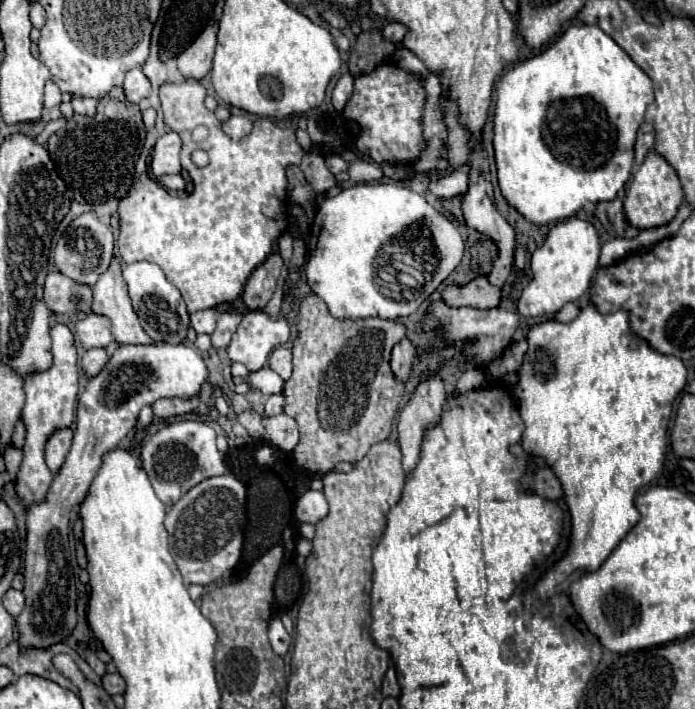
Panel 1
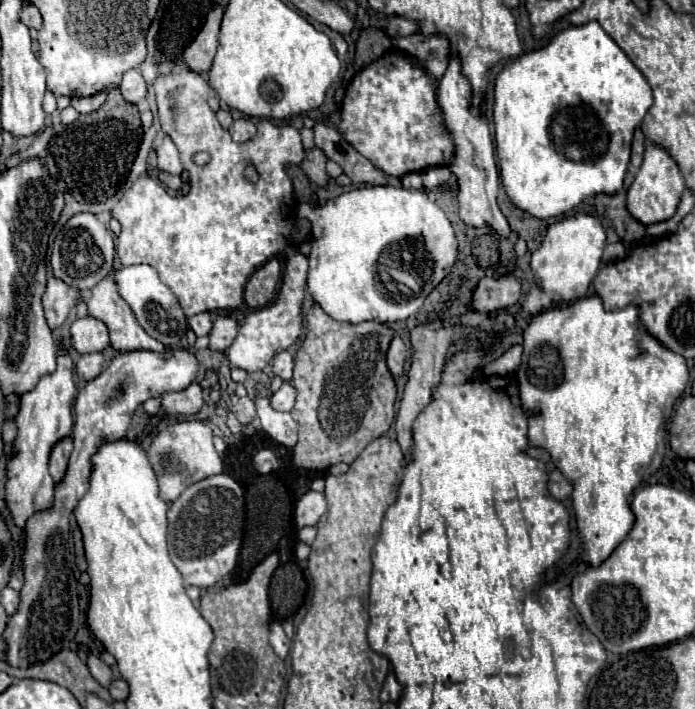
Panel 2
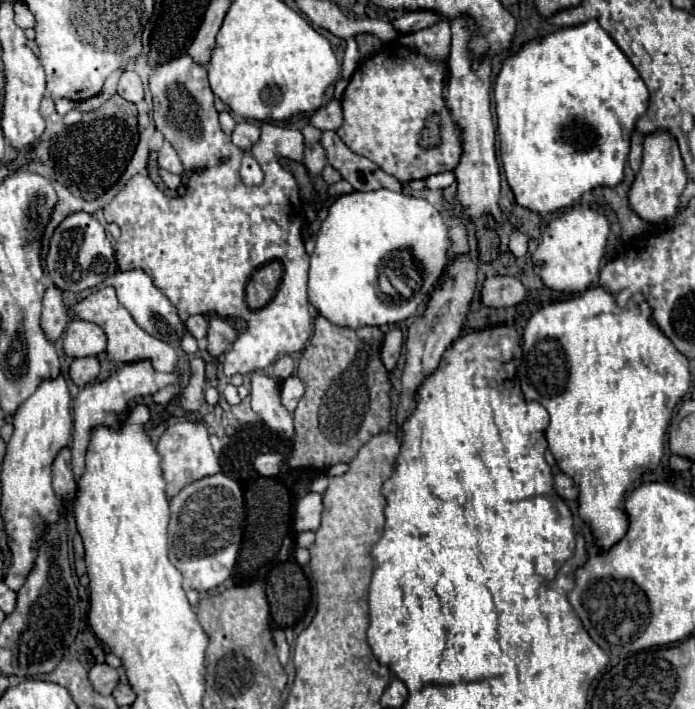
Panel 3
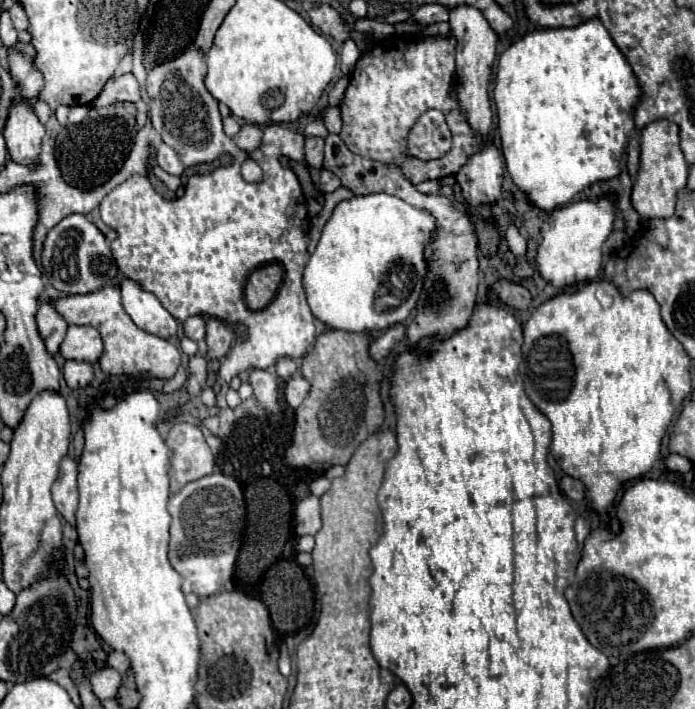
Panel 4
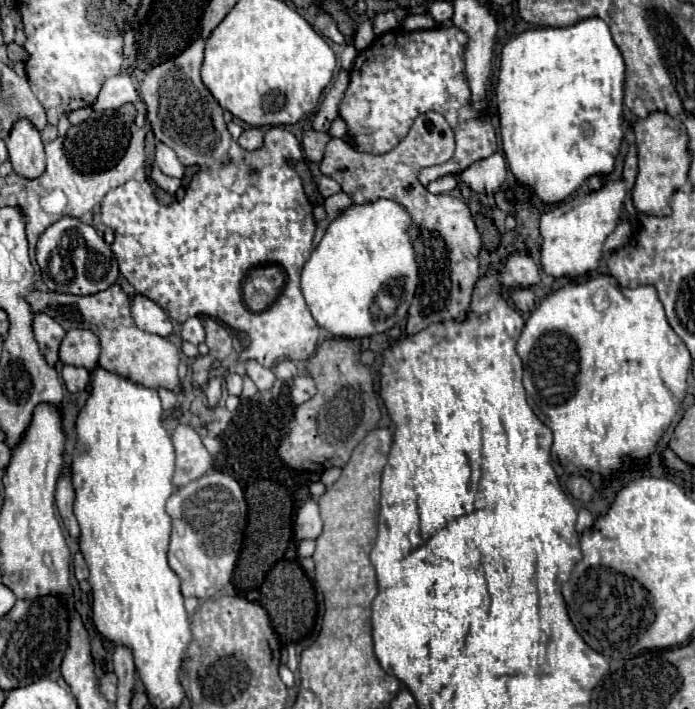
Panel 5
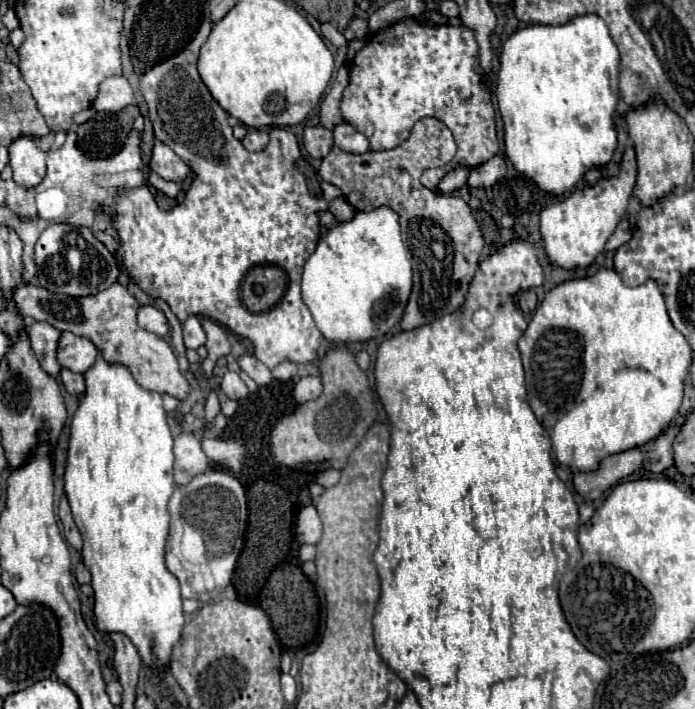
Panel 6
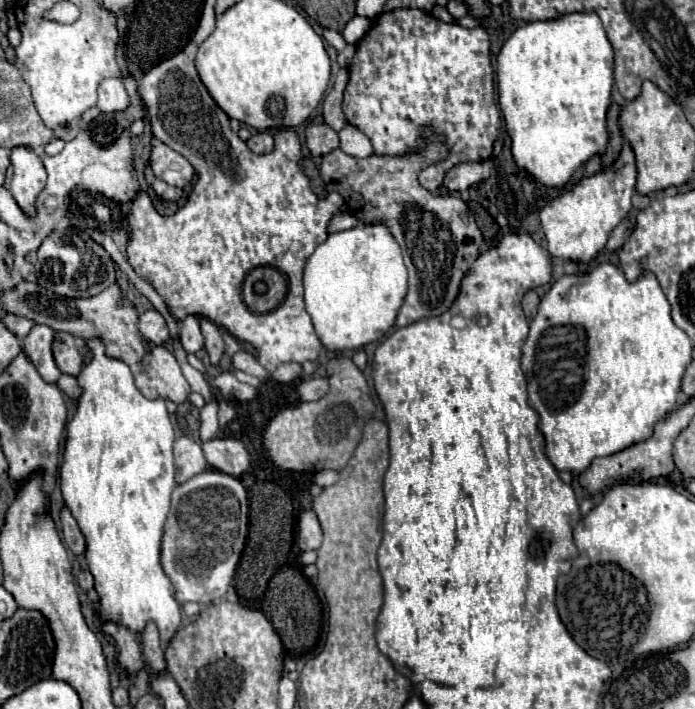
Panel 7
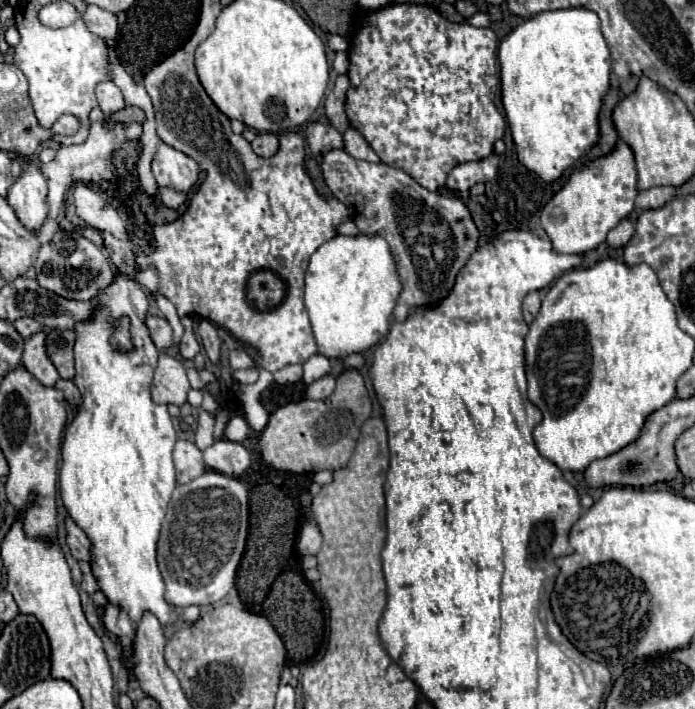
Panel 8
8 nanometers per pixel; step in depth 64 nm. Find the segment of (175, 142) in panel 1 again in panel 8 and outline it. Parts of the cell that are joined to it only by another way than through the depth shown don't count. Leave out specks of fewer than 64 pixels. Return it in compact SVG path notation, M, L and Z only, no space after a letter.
M160 142L152 160L152 174L160 186L188 194L200 178L200 164L184 152Z

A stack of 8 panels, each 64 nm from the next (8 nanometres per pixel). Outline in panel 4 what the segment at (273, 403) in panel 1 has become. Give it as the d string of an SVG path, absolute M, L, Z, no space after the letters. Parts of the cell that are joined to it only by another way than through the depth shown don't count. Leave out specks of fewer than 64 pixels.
M296 374L290 378L290 382L286 386L286 400L292 408L298 408L304 402L304 398L308 396L308 392L310 392L308 380L304 380L304 376Z

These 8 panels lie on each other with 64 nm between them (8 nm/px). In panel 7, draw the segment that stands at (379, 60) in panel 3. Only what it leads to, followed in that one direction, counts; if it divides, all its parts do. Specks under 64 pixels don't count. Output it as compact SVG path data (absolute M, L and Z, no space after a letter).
M396 8L392 12L382 12L356 44L356 54L350 64L350 82L346 86L342 104L348 124L360 128L370 138L378 156L404 156L424 150L422 134L426 128L430 128L450 148L450 154L444 160L424 168L418 174L418 182L426 190L436 192L452 166L460 162L480 162L492 156L492 146L500 134L502 120L494 102L490 44L490 34L482 26L464 28L460 24L446 24L434 18L430 12L418 8Z

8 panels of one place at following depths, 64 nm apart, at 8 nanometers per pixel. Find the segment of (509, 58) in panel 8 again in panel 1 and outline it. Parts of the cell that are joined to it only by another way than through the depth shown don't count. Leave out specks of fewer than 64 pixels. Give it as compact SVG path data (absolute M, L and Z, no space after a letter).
M572 24L546 50L542 50L540 54L508 68L496 82L495 91L494 160L496 168L498 168L498 184L500 184L500 190L502 190L504 198L508 200L508 204L514 206L520 214L524 214L526 220L530 220L534 224L548 224L548 222L554 222L554 220L574 216L584 206L584 202L614 200L618 196L618 192L624 188L624 184L630 178L630 170L632 170L632 164L634 164L636 132L638 132L640 124L644 122L644 112L646 112L648 104L654 100L654 92L652 92L652 82L644 74L644 70L638 68L632 62L632 58L600 26L596 26L596 24Z

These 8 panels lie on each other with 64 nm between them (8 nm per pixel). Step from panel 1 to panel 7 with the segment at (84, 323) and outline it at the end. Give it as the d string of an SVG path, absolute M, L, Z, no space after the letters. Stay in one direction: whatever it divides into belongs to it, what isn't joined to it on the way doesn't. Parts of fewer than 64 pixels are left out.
M56 332L52 352L60 372L70 376L78 376L80 364L90 356L86 350L86 342L68 332Z

